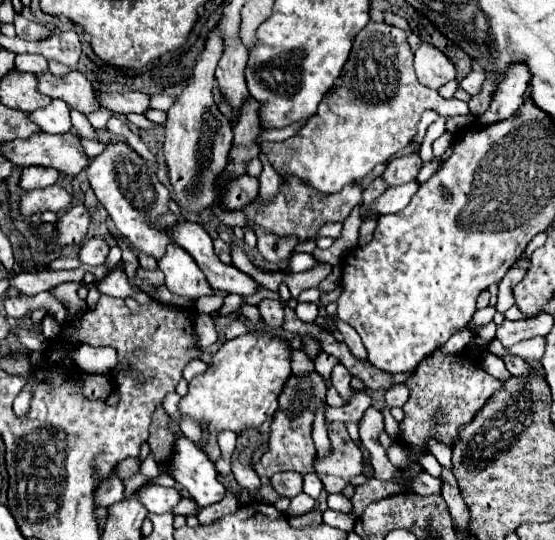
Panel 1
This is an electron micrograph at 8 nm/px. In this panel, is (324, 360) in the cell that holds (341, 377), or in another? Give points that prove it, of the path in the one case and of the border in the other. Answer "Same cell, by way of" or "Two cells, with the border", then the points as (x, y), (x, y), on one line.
Two cells, with the border (341, 363), (335, 364), (335, 366), (333, 366), (331, 374), (332, 385), (339, 391), (339, 394), (343, 398), (346, 398), (350, 401)

